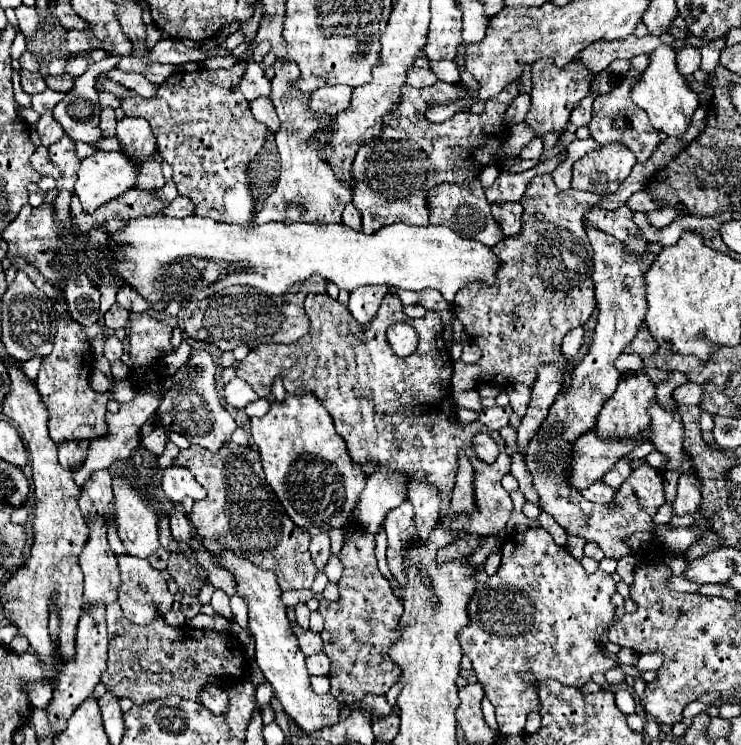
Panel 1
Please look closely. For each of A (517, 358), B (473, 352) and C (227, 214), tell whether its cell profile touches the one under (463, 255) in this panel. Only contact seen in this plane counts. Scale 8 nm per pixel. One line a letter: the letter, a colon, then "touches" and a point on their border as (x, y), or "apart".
A: touches (481, 281)
B: apart
C: touches (223, 222)

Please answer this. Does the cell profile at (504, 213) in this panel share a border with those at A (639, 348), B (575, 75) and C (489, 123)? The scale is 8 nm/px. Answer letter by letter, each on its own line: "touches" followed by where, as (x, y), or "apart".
A: apart
B: apart
C: apart

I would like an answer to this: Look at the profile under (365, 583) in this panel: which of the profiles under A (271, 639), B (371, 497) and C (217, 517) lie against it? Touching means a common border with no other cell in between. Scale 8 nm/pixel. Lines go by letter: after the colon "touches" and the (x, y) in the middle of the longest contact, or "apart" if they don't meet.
A: touches (334, 697)
B: touches (361, 526)
C: apart

